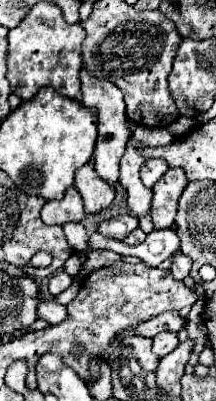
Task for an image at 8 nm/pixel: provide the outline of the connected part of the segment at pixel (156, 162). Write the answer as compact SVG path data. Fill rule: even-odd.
M150 159L141 168L141 178L147 188L153 188L155 182L167 172L167 163L163 159Z

